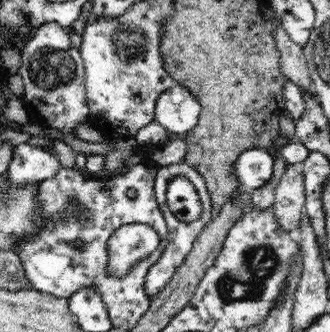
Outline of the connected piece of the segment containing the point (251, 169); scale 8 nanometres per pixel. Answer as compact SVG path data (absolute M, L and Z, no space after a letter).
M251 148L237 156L233 164L233 173L244 188L262 188L272 176L273 164L274 158L266 149Z

